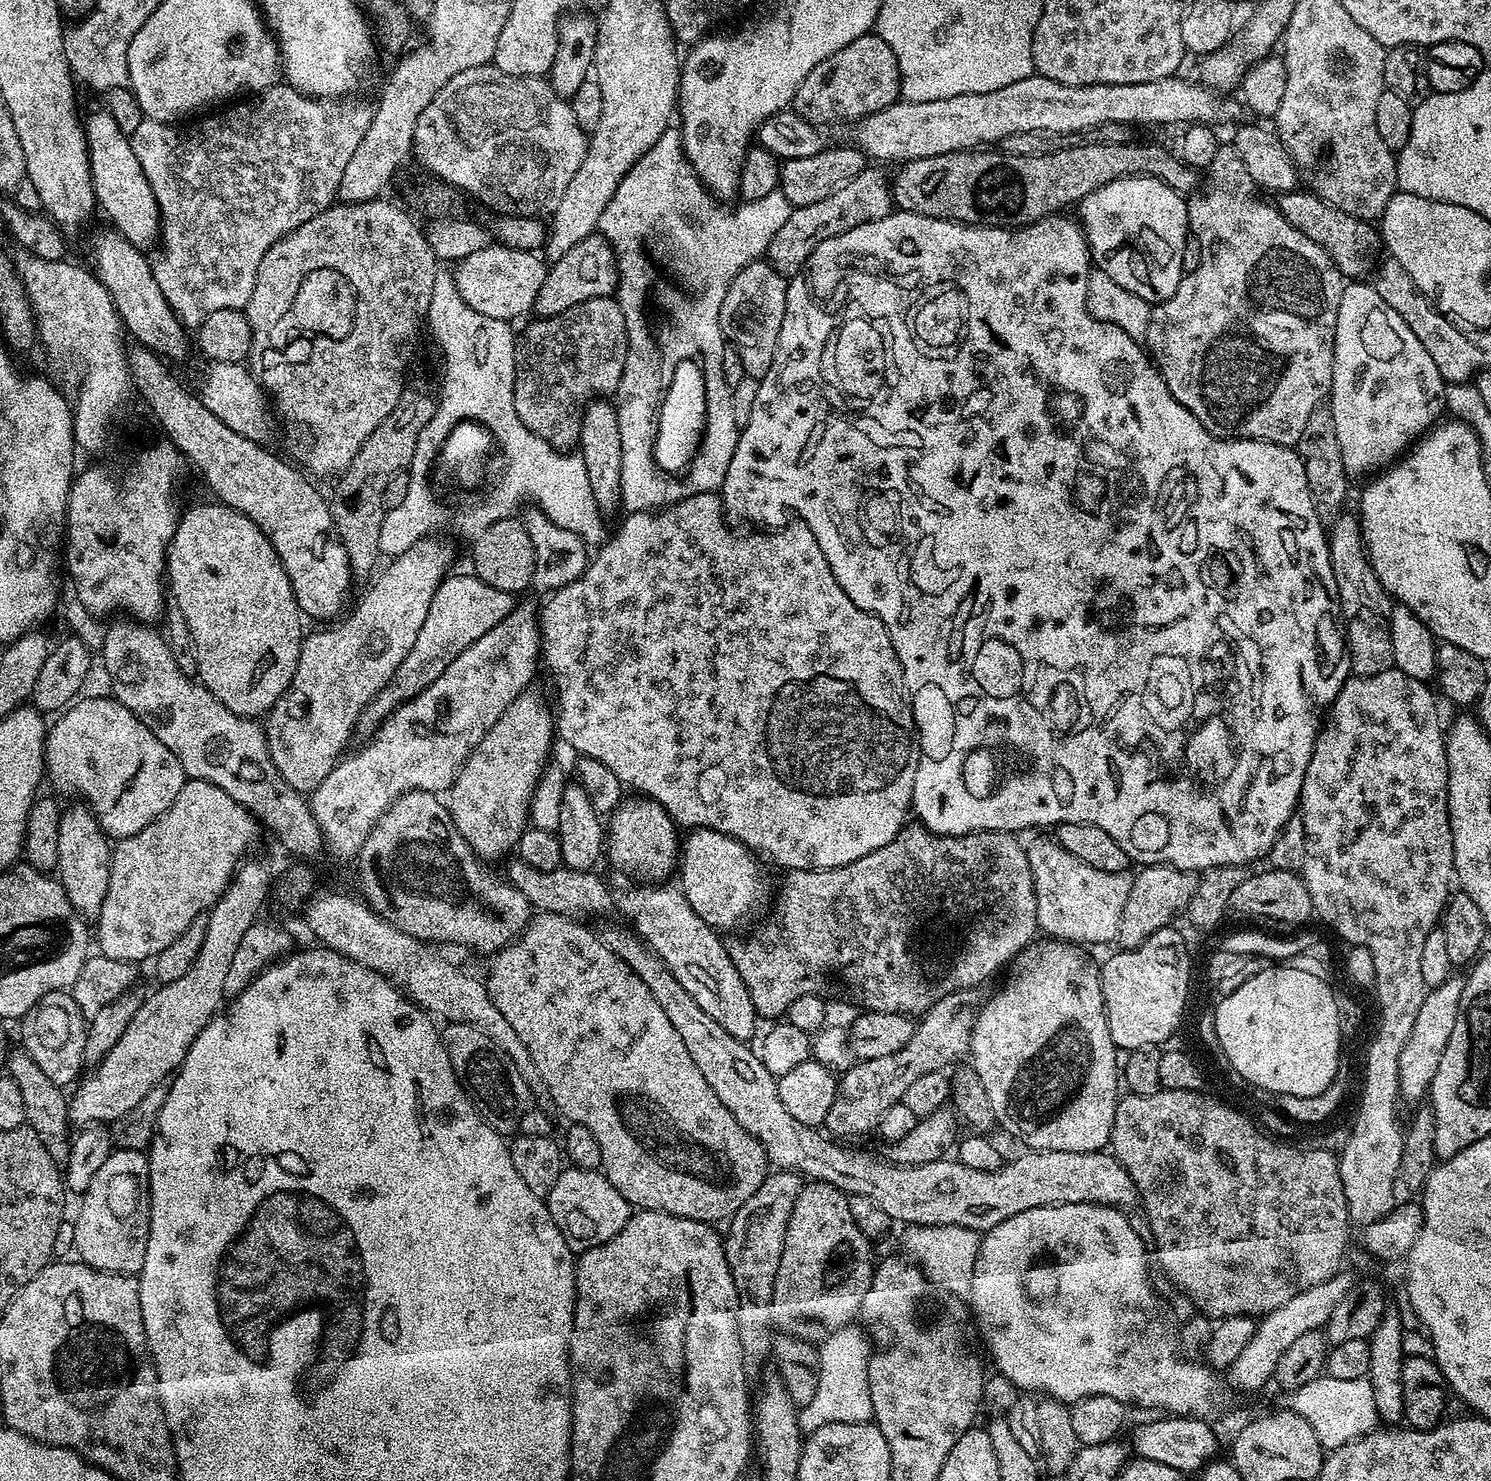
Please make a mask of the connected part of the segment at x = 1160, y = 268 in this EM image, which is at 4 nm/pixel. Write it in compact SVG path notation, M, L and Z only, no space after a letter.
M1122 176L1086 194L1078 205L1078 211L1079 223L1088 240L1087 251L1092 252L1092 260L1096 263L1093 265L1099 271L1110 274L1118 286L1130 290L1130 294L1138 294L1138 298L1153 306L1161 304L1170 298L1170 294L1174 294L1174 290L1178 290L1178 282L1185 273L1182 252L1190 235L1188 201L1181 193L1154 176Z

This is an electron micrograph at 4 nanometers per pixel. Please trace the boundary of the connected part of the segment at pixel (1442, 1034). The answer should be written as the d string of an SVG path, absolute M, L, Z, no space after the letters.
M1454 974L1442 986L1431 989L1422 1002L1422 1010L1418 1010L1418 1018L1414 1018L1414 1028L1410 1030L1410 1038L1406 1038L1406 1046L1402 1046L1402 1054L1398 1058L1398 1082L1400 1095L1405 1101L1420 1100L1429 1095L1434 1074L1438 1074L1438 1062L1442 1062L1442 1050L1446 1050L1446 1042L1450 1042L1450 1034L1454 1034L1454 1022L1458 1022L1458 1006L1462 998L1465 977Z

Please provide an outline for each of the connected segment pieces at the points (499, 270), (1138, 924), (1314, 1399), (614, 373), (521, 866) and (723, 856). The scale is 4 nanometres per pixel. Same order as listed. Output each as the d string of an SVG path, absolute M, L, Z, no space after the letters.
M494 242L488 249L477 250L474 254L459 261L454 269L456 269L454 279L458 286L458 294L462 294L462 302L466 302L466 306L470 306L470 310L484 314L486 318L512 322L515 321L515 316L524 316L535 309L538 290L542 290L542 282L546 282L549 267L536 252L507 248L502 243Z
M1154 864L1139 869L1140 873L1132 876L1130 898L1126 898L1126 907L1122 910L1122 922L1118 922L1118 934L1115 943L1121 949L1137 948L1150 934L1169 927L1176 915L1187 909L1190 898L1194 896L1195 872L1184 872L1180 868L1171 868L1168 864Z
M1321 1374L1318 1378L1314 1378L1314 1382L1306 1382L1306 1386L1291 1393L1290 1408L1302 1418L1306 1418L1306 1422L1310 1422L1310 1430L1314 1430L1314 1434L1318 1434L1320 1445L1325 1450L1331 1450L1354 1442L1359 1436L1364 1436L1377 1427L1375 1411L1370 1410L1371 1398L1372 1391L1367 1378L1330 1378L1326 1374Z
M612 296L590 298L570 306L570 310L562 310L562 314L546 316L535 322L537 324L530 325L521 336L519 333L514 348L514 410L518 410L522 426L538 434L538 438L545 440L550 447L572 450L580 442L580 418L584 414L584 405L593 397L611 397L622 378L629 345L626 322L617 300Z
M518 858L507 861L508 873L506 879L518 890L522 890L524 897L537 913L553 912L559 916L569 918L584 918L580 916L604 916L614 908L614 894L604 885L600 876L595 876L595 871L578 872L565 866L555 868L553 872L534 870L526 862Z
M697 828L683 837L678 861L679 887L686 902L710 927L736 928L755 908L764 904L768 896L768 884L764 881L761 861L733 836L715 832L709 828Z

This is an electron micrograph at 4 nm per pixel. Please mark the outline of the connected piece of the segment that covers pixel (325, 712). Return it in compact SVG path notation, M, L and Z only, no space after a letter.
M432 539L419 540L417 544L410 546L410 550L406 550L406 554L391 557L387 561L388 565L379 569L380 577L369 586L368 593L356 605L351 605L352 613L350 608L343 619L325 627L328 628L325 632L309 631L305 635L300 645L300 657L294 670L294 678L266 716L270 758L280 779L291 791L311 794L322 782L322 778L326 778L326 774L334 770L334 766L345 755L344 746L348 738L357 731L360 713L391 682L393 674L417 641L418 630L426 618L431 598L449 575L448 567L452 564L451 546L444 540Z

